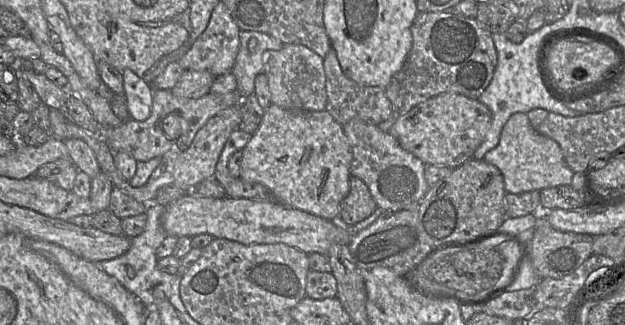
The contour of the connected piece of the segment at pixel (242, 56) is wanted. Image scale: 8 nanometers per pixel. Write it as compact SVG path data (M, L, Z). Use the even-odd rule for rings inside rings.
M259 31L239 33L239 51L231 72L237 81L237 91L242 98L254 93L255 78L264 73L262 54L266 50L280 50L284 44L273 36Z

